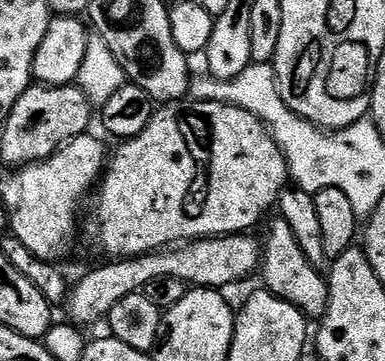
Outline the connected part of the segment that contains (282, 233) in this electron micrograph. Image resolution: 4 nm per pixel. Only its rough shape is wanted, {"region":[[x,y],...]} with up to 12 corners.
{"region":[[267,223],[265,291],[311,321],[328,306],[326,276],[304,258],[292,226]]}

